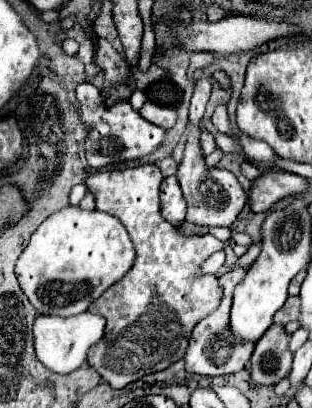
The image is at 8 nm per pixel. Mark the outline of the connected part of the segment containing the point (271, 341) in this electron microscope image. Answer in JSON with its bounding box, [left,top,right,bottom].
[252,325,292,385]

